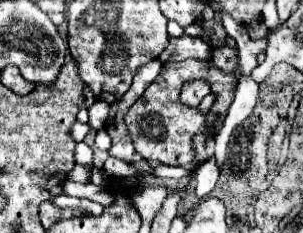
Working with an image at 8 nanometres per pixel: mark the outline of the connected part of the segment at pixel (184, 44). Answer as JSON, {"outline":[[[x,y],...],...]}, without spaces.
{"outline":[[[183,35],[179,39],[171,39],[169,47],[161,53],[161,61],[185,61],[185,59],[211,59],[211,49],[197,37]]]}

